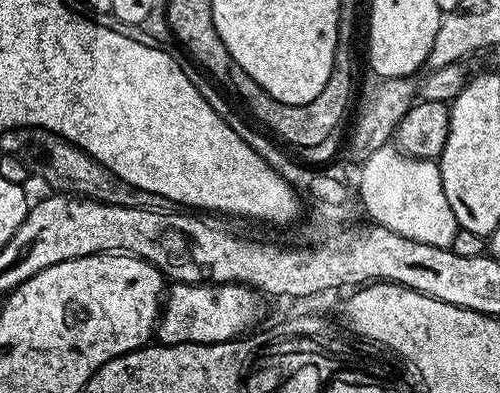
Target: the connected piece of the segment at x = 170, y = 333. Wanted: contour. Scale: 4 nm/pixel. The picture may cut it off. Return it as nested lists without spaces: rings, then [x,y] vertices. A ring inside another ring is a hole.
[[[175,283],[166,290],[157,322],[160,345],[216,345],[250,334],[263,317],[263,301],[249,285],[185,285]]]

